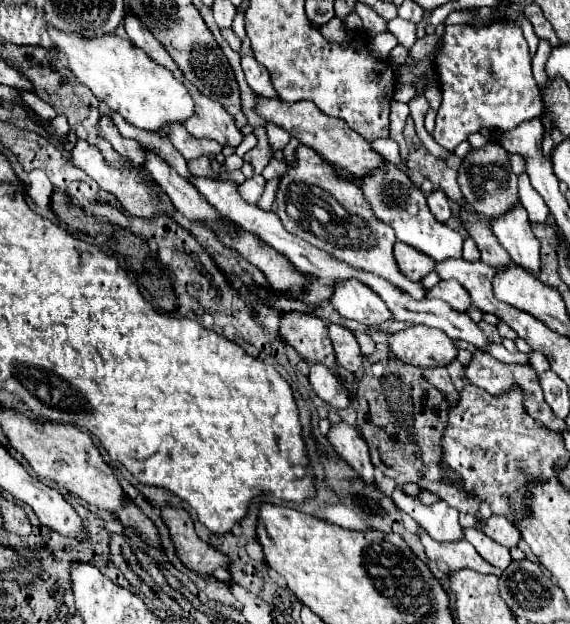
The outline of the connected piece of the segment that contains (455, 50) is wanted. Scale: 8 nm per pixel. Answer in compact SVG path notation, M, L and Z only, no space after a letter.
M493 20L491 26L447 26L445 34L441 36L441 46L435 54L435 74L439 76L439 88L443 92L443 102L437 110L435 118L435 130L433 140L447 148L455 150L467 136L479 132L481 128L497 130L497 132L509 132L521 122L533 120L543 114L543 96L535 84L535 78L531 74L531 58L529 48L523 38L521 28L513 20Z

